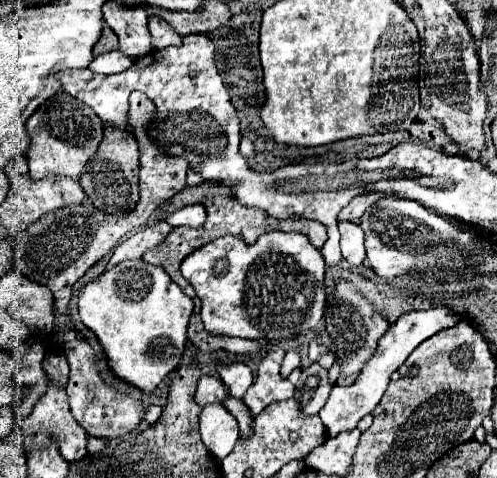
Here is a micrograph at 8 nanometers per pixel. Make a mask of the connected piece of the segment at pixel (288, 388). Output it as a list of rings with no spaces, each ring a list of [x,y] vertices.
[[[277,348],[277,350],[269,350],[259,362],[257,380],[243,396],[243,402],[249,408],[251,416],[261,414],[261,410],[273,402],[293,398],[295,386],[281,376],[283,358],[285,358],[285,350]]]

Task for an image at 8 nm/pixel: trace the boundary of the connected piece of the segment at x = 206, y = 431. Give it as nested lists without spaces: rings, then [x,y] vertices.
[[[223,404],[201,408],[201,438],[213,456],[225,458],[239,440],[239,426]]]

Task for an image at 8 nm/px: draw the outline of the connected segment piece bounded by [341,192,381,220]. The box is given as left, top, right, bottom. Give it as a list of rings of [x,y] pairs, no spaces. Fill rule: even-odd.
[[[371,192],[371,194],[361,194],[359,198],[353,198],[343,210],[341,210],[341,220],[355,220],[363,214],[365,208],[369,208],[369,204],[373,204],[377,198],[381,198],[381,192]]]

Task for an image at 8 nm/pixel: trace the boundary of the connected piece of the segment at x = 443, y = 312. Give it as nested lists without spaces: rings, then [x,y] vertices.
[[[437,306],[437,308],[429,308],[429,310],[413,310],[413,312],[405,312],[397,318],[397,322],[393,322],[387,330],[387,334],[383,334],[377,342],[377,350],[375,354],[365,362],[365,366],[361,368],[357,380],[351,386],[335,386],[327,404],[321,408],[321,420],[329,432],[329,436],[337,436],[343,430],[353,430],[357,426],[357,422],[371,414],[373,408],[379,404],[391,374],[407,360],[407,356],[425,340],[431,338],[433,334],[451,328],[455,324],[459,324],[463,320],[463,316],[459,316],[457,312],[445,308],[445,306]]]

